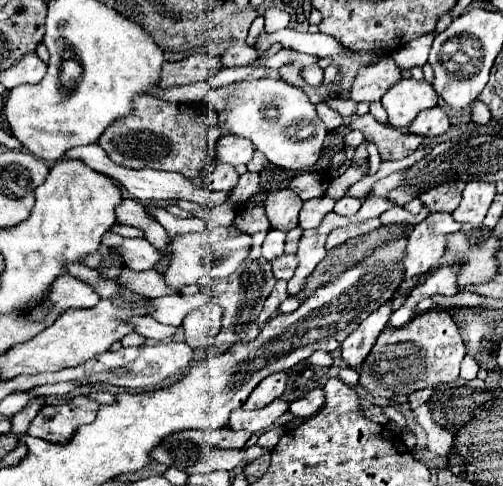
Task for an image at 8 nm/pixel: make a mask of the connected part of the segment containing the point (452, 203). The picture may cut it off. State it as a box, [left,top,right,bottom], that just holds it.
[420,180,466,212]

